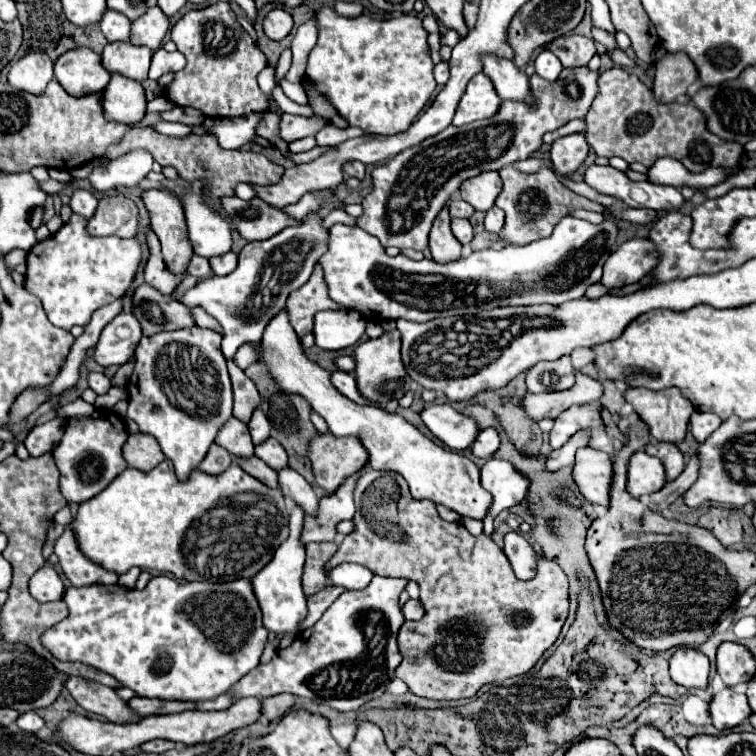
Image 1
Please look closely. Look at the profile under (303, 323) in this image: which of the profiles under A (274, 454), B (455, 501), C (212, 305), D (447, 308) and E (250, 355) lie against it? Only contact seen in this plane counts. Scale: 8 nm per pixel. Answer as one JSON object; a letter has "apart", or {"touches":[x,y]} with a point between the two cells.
{"A":"apart","B":{"touches":[290,324]},"C":{"touches":[300,286]},"D":{"touches":[327,286]},"E":"apart"}

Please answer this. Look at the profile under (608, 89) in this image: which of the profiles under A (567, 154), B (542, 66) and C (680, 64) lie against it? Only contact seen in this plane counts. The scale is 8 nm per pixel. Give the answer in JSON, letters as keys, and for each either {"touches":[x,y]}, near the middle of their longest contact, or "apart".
{"A":{"touches":[586,141]},"B":"apart","C":{"touches":[661,101]}}

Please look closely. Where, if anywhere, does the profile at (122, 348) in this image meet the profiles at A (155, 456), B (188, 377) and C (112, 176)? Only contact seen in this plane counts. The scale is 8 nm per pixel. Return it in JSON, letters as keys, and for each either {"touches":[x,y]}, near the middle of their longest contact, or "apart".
{"A":"apart","B":{"touches":[137,345]},"C":"apart"}

